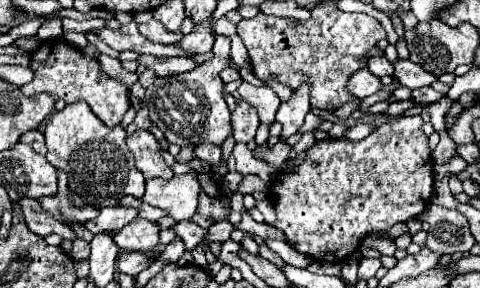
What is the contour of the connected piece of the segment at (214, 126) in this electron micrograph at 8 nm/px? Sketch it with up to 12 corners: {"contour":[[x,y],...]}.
{"contour":[[229,36],[191,72],[157,78],[149,118],[177,146],[221,144]]}

